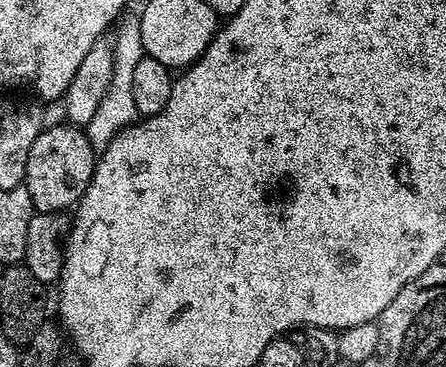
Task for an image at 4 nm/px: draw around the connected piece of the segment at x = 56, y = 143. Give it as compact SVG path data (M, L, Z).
M48 124L37 135L37 139L33 139L33 147L29 147L22 185L29 191L29 199L33 199L36 213L61 213L70 210L78 205L85 187L89 187L93 179L97 150L80 126L62 124Z

